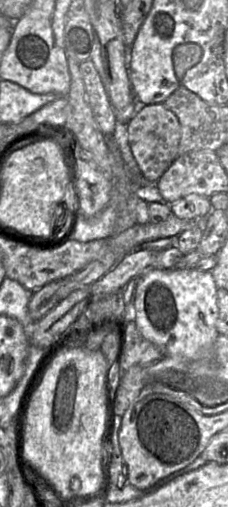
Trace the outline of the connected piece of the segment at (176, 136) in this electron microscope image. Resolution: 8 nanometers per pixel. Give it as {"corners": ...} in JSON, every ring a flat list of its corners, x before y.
{"corners":[[164,104,145,105,127,123,128,141,133,156,142,173,143,180,157,183,178,157,181,126,176,115]]}

